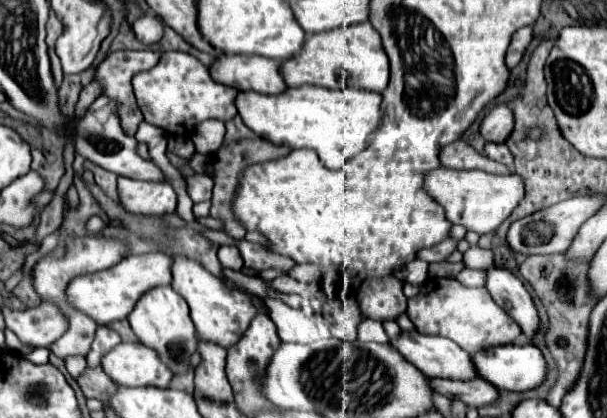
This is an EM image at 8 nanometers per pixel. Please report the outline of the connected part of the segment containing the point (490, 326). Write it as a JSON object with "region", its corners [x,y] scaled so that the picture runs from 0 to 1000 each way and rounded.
{"region":[[[705,663],[699,672],[699,687],[692,701],[679,715],[672,715],[672,744],[669,754],[685,778],[685,787],[695,801],[718,801],[718,806],[738,806],[748,821],[755,821],[761,835],[768,835],[774,849],[807,835],[817,825],[840,825],[847,821],[860,787],[834,754],[834,744],[811,715],[801,687],[768,687],[751,667],[725,667],[725,663]]]}

